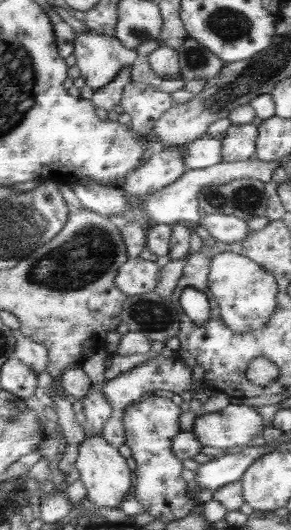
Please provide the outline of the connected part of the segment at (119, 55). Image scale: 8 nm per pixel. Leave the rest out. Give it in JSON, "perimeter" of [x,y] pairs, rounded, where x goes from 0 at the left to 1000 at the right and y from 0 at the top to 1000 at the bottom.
{"perimeter":[[[313,57],[265,62],[254,81],[261,125],[299,160],[330,170],[381,157],[419,128],[457,125],[502,108],[471,92],[433,89],[399,68],[337,66]]]}

